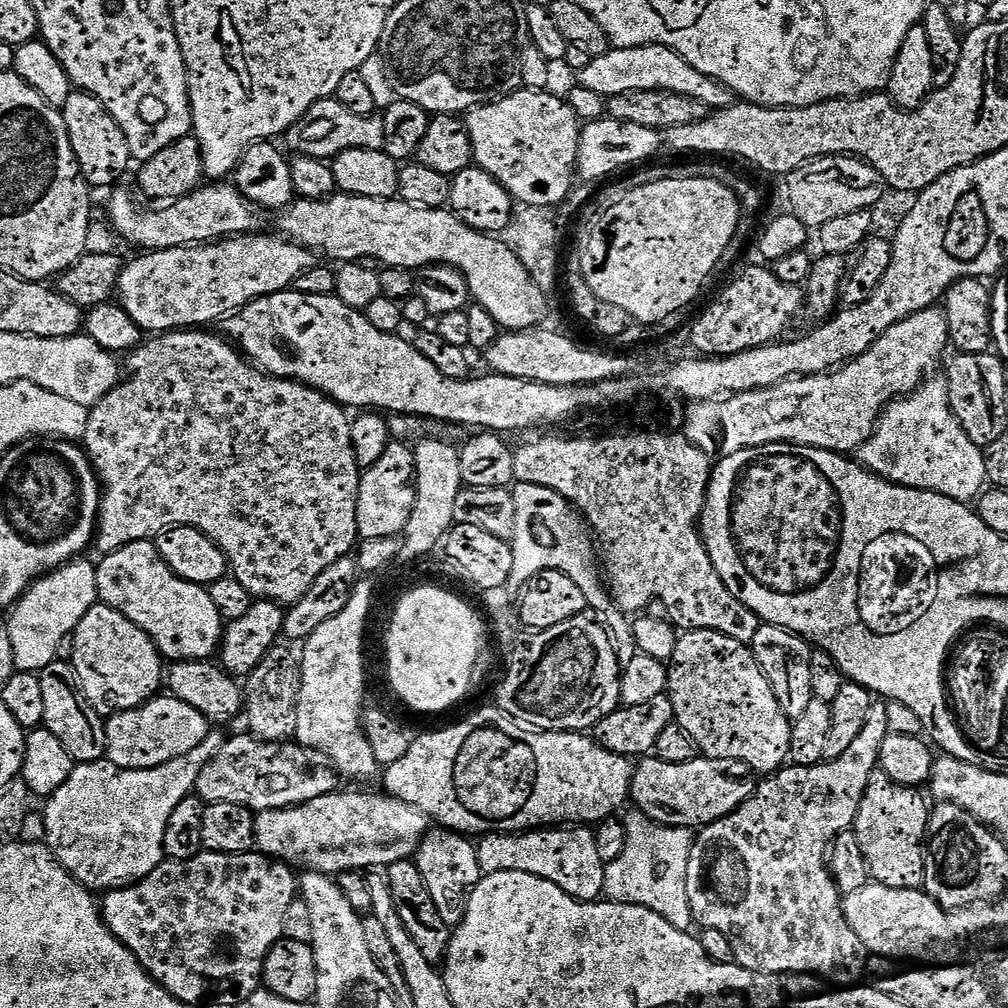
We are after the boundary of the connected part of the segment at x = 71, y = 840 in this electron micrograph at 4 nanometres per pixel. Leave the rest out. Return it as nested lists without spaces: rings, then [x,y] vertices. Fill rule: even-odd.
[[[179,755],[170,762],[150,768],[120,768],[106,758],[94,763],[75,765],[71,774],[45,801],[42,815],[45,824],[44,842],[61,866],[71,876],[92,892],[109,892],[127,887],[152,873],[163,863],[165,830],[174,809],[180,806],[176,789],[180,782],[195,781],[195,759]]]

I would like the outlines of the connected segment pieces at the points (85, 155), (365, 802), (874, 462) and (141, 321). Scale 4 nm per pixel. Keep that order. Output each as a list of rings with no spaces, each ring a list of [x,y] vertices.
[[[73,90],[62,106],[62,123],[68,133],[75,167],[89,185],[92,183],[96,188],[104,188],[107,184],[114,183],[120,172],[127,170],[130,157],[124,131],[116,125],[104,105],[98,103],[93,96],[87,92]]]
[[[337,790],[293,808],[272,808],[259,813],[252,826],[255,847],[277,862],[301,864],[316,872],[383,869],[395,861],[415,857],[420,841],[430,830],[428,817],[414,806],[377,792]]]
[[[923,392],[897,398],[881,412],[867,440],[858,449],[859,463],[863,464],[869,472],[882,477],[883,480],[889,480],[891,484],[936,491],[938,494],[963,502],[971,501],[979,497],[986,484],[984,453],[981,445],[974,443],[960,428],[952,408],[948,405],[947,395],[940,394],[940,396],[932,397],[930,393]]]
[[[245,234],[214,240],[207,244],[194,244],[186,248],[158,248],[145,251],[137,260],[123,265],[116,277],[115,291],[120,291],[118,304],[126,315],[145,333],[163,334],[177,330],[192,330],[212,323],[244,308],[260,296],[285,291],[296,279],[313,267],[313,253],[303,244],[293,242],[283,235]]]

